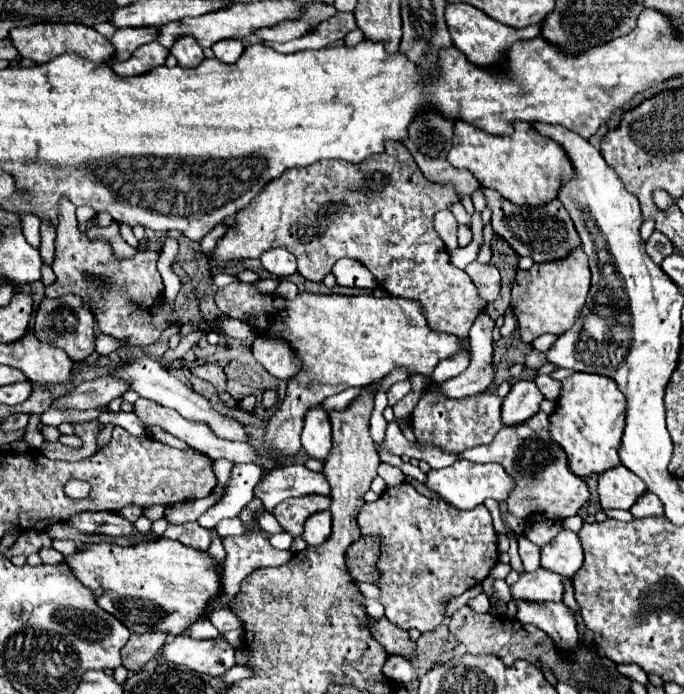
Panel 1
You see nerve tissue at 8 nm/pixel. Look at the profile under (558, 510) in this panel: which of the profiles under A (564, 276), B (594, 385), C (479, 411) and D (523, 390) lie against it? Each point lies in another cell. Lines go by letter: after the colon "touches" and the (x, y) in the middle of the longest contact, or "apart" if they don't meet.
A: apart
B: touches (563, 450)
C: touches (482, 444)
D: touches (523, 421)

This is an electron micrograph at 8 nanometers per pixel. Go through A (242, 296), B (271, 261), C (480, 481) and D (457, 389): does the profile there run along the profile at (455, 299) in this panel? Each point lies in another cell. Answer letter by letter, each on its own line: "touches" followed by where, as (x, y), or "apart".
A: touches (425, 316)
B: touches (283, 248)
C: apart
D: touches (473, 321)

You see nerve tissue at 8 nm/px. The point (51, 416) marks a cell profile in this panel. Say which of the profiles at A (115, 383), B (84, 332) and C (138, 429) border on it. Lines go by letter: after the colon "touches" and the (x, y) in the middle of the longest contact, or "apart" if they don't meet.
A: touches (79, 409)
B: apart
C: touches (100, 414)

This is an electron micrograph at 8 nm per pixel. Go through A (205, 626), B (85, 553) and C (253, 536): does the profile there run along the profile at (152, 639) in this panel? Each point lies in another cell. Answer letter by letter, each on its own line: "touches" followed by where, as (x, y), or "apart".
A: apart
B: touches (151, 632)
C: apart

